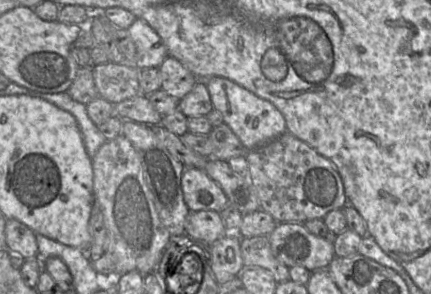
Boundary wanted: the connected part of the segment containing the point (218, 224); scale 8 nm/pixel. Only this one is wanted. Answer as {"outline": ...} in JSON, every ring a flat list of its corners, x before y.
{"outline":[[190,211,185,221,185,234,196,241,212,244,230,233,219,212]]}

